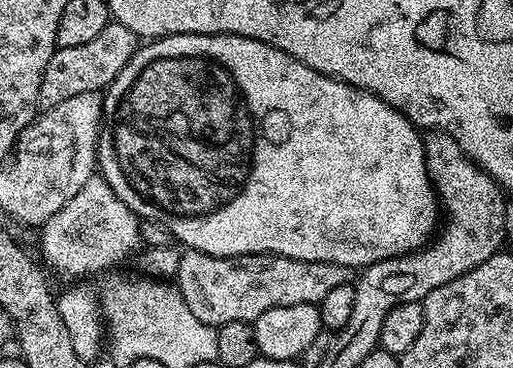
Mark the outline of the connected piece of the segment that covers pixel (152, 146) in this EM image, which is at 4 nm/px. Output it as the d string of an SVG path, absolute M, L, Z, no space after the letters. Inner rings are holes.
M165 35L162 39L144 42L133 57L129 57L129 65L117 73L106 92L97 144L97 171L109 189L140 220L159 223L176 244L184 243L184 248L217 257L284 255L301 261L325 261L362 269L377 261L420 251L431 242L441 219L441 204L423 159L420 128L373 92L323 75L273 45L240 35ZM127 79L135 79L135 84L128 89L123 104L115 103L123 95Z

